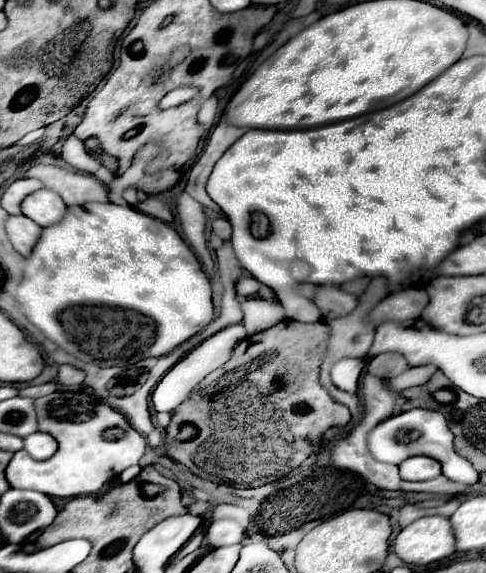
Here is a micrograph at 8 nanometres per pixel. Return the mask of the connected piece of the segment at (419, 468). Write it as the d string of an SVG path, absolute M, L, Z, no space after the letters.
M409 457L399 465L399 475L405 481L429 481L441 475L441 465L431 457Z

